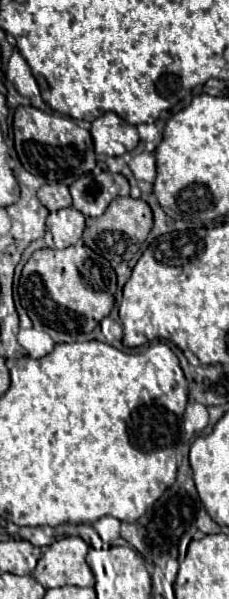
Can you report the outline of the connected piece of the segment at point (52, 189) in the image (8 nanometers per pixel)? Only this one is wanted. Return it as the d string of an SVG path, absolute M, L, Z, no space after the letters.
M53 183L53 185L43 185L37 191L39 201L49 209L49 211L57 211L57 209L65 209L71 207L71 195L69 189L61 183Z

